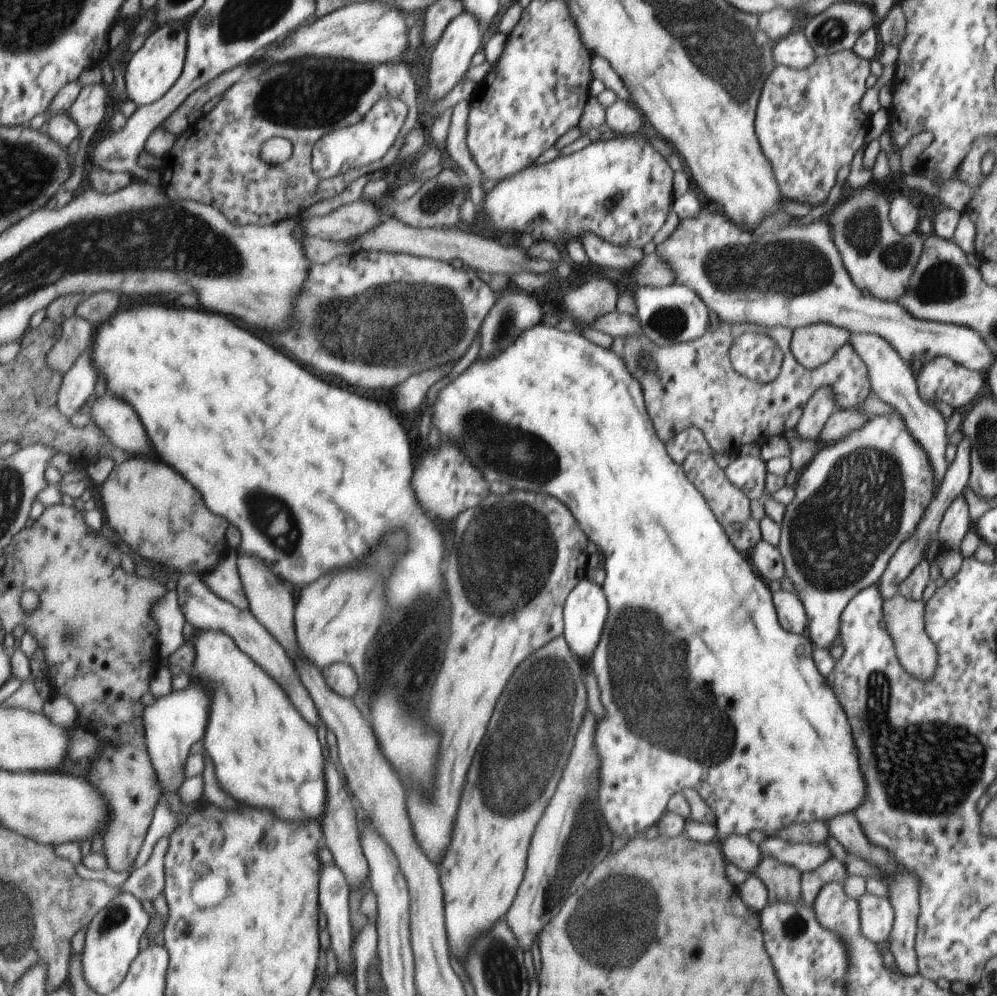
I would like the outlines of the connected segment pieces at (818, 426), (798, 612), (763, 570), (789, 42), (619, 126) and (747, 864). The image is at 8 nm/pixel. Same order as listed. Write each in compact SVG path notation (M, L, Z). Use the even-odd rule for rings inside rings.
M830 386L819 388L812 395L811 402L807 403L806 410L803 411L803 416L795 428L798 438L819 442L820 432L822 432L824 424L828 422L828 418L837 408L832 388Z
M783 589L775 592L776 608L780 608L780 624L788 628L788 632L802 634L806 630L805 606L802 606L802 598L798 598L797 593L785 592Z
M762 539L749 555L752 556L752 564L756 564L756 568L759 569L760 576L769 583L787 576L783 554L775 545Z
M791 32L777 41L775 46L775 61L778 66L787 66L802 70L811 67L818 56L803 32Z
M617 99L605 108L605 117L610 130L624 137L636 134L642 126L640 112L632 104L624 102L624 99Z
M748 835L731 836L730 839L721 842L724 844L724 856L727 856L728 862L740 868L744 872L754 872L756 866L760 864L761 852L759 846L750 841Z

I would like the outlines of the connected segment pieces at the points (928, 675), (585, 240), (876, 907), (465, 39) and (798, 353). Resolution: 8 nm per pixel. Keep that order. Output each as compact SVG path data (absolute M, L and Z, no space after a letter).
M900 593L883 604L883 619L886 623L888 632L894 637L895 651L898 653L899 660L903 667L920 680L932 680L936 666L938 666L938 654L936 646L930 640L926 630L924 630L924 603L920 600L908 600L908 597L900 596Z
M584 232L584 235L580 236L578 240L584 247L586 256L600 268L608 268L608 270L616 268L618 272L624 272L624 270L636 266L645 257L641 248L616 246L612 242L598 238L592 232Z
M864 892L859 898L859 908L862 910L862 933L874 944L888 942L890 930L894 924L894 908L885 897L878 897L870 892Z
M460 12L460 16L456 16L448 26L444 29L444 34L440 36L438 44L432 50L432 58L430 60L428 70L428 99L431 104L436 100L445 100L448 92L458 84L464 72L470 68L470 60L476 54L476 50L482 44L482 28L480 22L474 14L470 12Z
M814 323L793 330L790 350L804 368L822 367L851 339L848 329L828 323Z

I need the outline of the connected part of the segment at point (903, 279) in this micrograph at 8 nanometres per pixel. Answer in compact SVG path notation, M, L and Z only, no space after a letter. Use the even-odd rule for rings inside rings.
M870 185L841 199L838 208L828 217L828 224L832 224L834 228L832 233L835 244L856 288L866 288L873 297L896 303L896 300L907 294L911 278L923 256L924 238L915 232L907 235L896 232L888 220L888 206L890 202L886 198L884 187Z

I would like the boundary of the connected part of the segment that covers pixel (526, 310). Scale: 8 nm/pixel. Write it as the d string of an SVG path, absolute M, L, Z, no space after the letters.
M509 288L504 289L500 300L496 300L495 306L491 308L490 314L483 320L482 327L479 330L479 341L482 342L476 360L480 360L480 356L484 360L488 360L490 356L494 356L496 352L504 352L504 348L514 342L518 336L522 336L524 331L528 332L534 328L542 318L542 310L540 304L536 302L536 298L524 294L524 292L512 292Z

